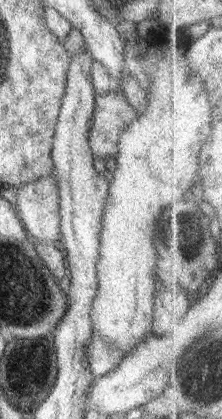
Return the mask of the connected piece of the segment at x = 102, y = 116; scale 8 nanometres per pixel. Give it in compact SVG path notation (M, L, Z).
M113 89L108 94L97 94L90 128L90 147L94 157L114 156L118 151L121 134L139 115L121 91Z

